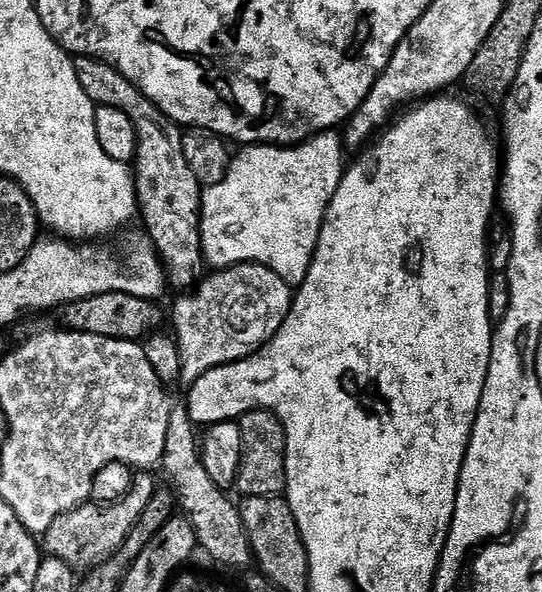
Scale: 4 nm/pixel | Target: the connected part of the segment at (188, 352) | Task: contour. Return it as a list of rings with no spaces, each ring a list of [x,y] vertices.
[[[237,264],[234,268],[222,268],[209,275],[188,294],[182,295],[185,297],[174,306],[173,316],[171,312],[171,322],[173,320],[178,330],[175,336],[180,350],[183,380],[189,386],[207,370],[242,360],[268,344],[269,339],[285,325],[295,295],[294,289],[287,282],[283,282],[279,274],[262,264]]]

